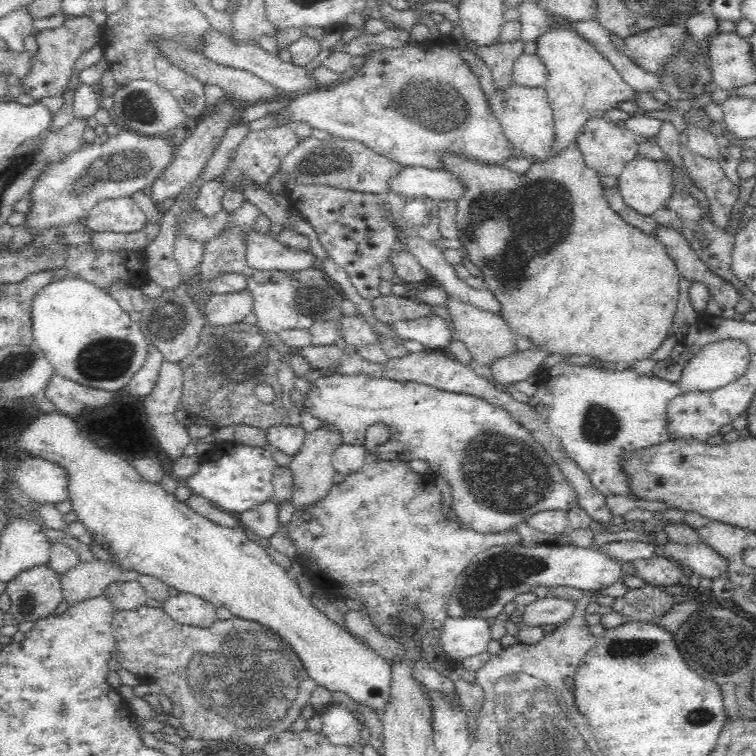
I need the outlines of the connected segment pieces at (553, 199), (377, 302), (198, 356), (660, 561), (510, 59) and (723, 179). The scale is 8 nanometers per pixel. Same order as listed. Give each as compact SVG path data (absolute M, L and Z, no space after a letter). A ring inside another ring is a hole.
M576 141L566 144L562 150L552 154L546 160L534 163L530 167L530 172L524 176L514 174L514 171L505 166L486 167L486 165L474 164L474 161L458 159L458 157L449 158L448 169L463 174L471 180L466 196L457 202L460 240L467 249L473 264L483 270L485 287L492 289L498 296L498 301L502 303L502 311L506 314L506 322L515 330L516 335L529 337L534 340L536 346L553 350L554 353L587 353L596 356L597 360L603 364L627 366L631 366L634 360L649 358L652 352L666 340L668 328L674 322L677 311L681 275L664 246L655 240L654 234L650 235L626 222L626 219L622 218L604 199L599 173L585 161L585 154Z
M392 293L381 295L374 298L371 303L376 319L384 323L396 319L438 318L432 306L408 294L403 297L394 296Z
M251 313L243 322L203 326L197 347L190 356L179 362L183 375L183 390L177 406L177 417L187 428L193 424L199 424L215 430L222 426L242 424L264 430L274 425L290 424L288 411L282 405L282 388L278 382L280 353L272 347L266 336L262 336L262 331L258 328L258 318L254 313ZM259 383L269 384L274 388L276 396L271 403L262 403L254 394L253 391Z
M654 555L649 559L636 558L630 560L635 576L653 586L672 586L679 582L681 571L675 560L666 556Z
M521 36L517 40L502 41L488 48L476 48L472 45L471 49L485 61L493 74L493 82L497 86L508 86L513 80L514 60L517 56L524 53L525 43Z
M690 150L682 152L682 155L688 178L709 200L712 227L724 232L731 220L730 211L740 196L739 185L726 176L716 158L706 158Z

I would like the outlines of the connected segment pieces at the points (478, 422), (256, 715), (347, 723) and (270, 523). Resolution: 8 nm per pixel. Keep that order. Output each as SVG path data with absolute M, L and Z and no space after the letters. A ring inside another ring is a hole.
M366 371L353 374L334 373L316 378L311 392L302 399L313 416L337 426L344 443L364 447L367 430L376 423L386 425L392 438L386 444L386 460L422 459L433 468L434 475L444 477L452 487L453 517L478 534L496 534L524 523L530 516L547 510L568 511L579 505L574 487L564 476L553 455L538 442L532 430L510 414L504 406L472 394L439 390L415 381L398 381Z
M146 605L133 611L117 610L113 620L113 629L118 647L114 656L117 659L117 664L121 668L134 673L142 686L145 684L158 684L161 692L165 693L172 701L173 707L170 716L174 716L180 721L181 727L188 733L188 737L192 739L218 742L233 741L238 745L247 745L261 750L270 739L271 734L276 731L282 731L283 728L290 728L293 721L301 714L305 704L309 702L311 692L317 685L317 682L308 674L302 659L293 649L293 646L276 630L272 630L264 622L258 622L257 619L240 618L239 616L231 615L230 618L218 619L212 622L210 626L190 626L176 622L164 612L163 608L148 607Z
M334 705L326 716L321 718L322 733L330 743L339 746L345 745L354 747L360 739L355 718L349 710L342 705Z
M270 499L252 506L238 515L243 528L253 530L258 536L269 539L279 529L278 505Z

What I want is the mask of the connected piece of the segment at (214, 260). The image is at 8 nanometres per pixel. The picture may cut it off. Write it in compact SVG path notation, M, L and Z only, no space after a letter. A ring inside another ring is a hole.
M222 234L222 238L206 244L203 250L202 275L207 280L205 286L211 276L227 271L242 273L247 266L246 248L243 246L243 239L238 238L238 234Z

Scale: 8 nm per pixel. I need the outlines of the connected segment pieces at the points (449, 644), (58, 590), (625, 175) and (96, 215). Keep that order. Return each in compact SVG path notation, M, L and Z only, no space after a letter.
M450 618L442 623L439 648L451 665L461 666L462 660L472 658L488 648L491 634L487 621L476 618Z
M47 565L25 570L24 573L20 573L8 584L6 591L11 598L11 605L8 612L12 614L16 624L36 622L38 619L50 616L63 599L61 577Z
M637 155L626 164L617 178L619 180L618 187L626 204L640 214L652 215L653 212L666 207L670 202L674 191L677 190L680 173L666 155L664 158L648 158Z
M131 196L100 200L92 206L92 210L86 214L83 223L91 233L111 231L116 233L134 233L145 229L146 215L139 210L138 204Z

